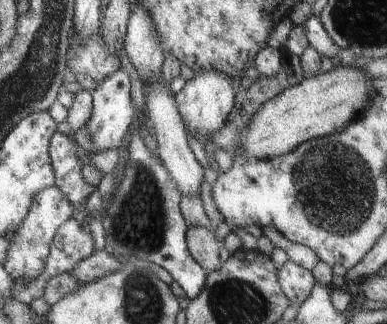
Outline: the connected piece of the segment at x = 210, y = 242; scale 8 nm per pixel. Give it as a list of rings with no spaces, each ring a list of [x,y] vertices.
[[[207,227],[189,229],[189,249],[191,249],[193,257],[201,263],[201,267],[205,267],[209,273],[219,271],[225,265],[219,257],[223,243],[213,233],[215,231],[211,231]]]

